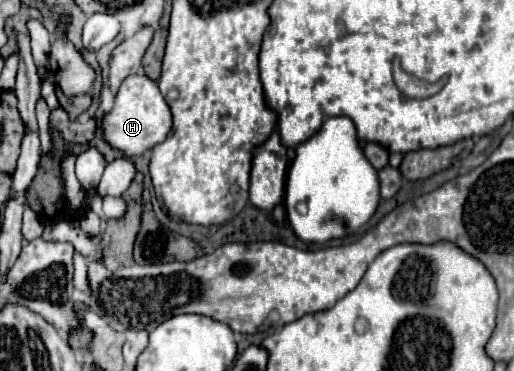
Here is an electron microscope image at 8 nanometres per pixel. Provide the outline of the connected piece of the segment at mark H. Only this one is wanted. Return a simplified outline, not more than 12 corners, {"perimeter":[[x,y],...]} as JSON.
{"perimeter":[[143,72],[121,82],[103,140],[125,158],[163,142],[171,112]]}

